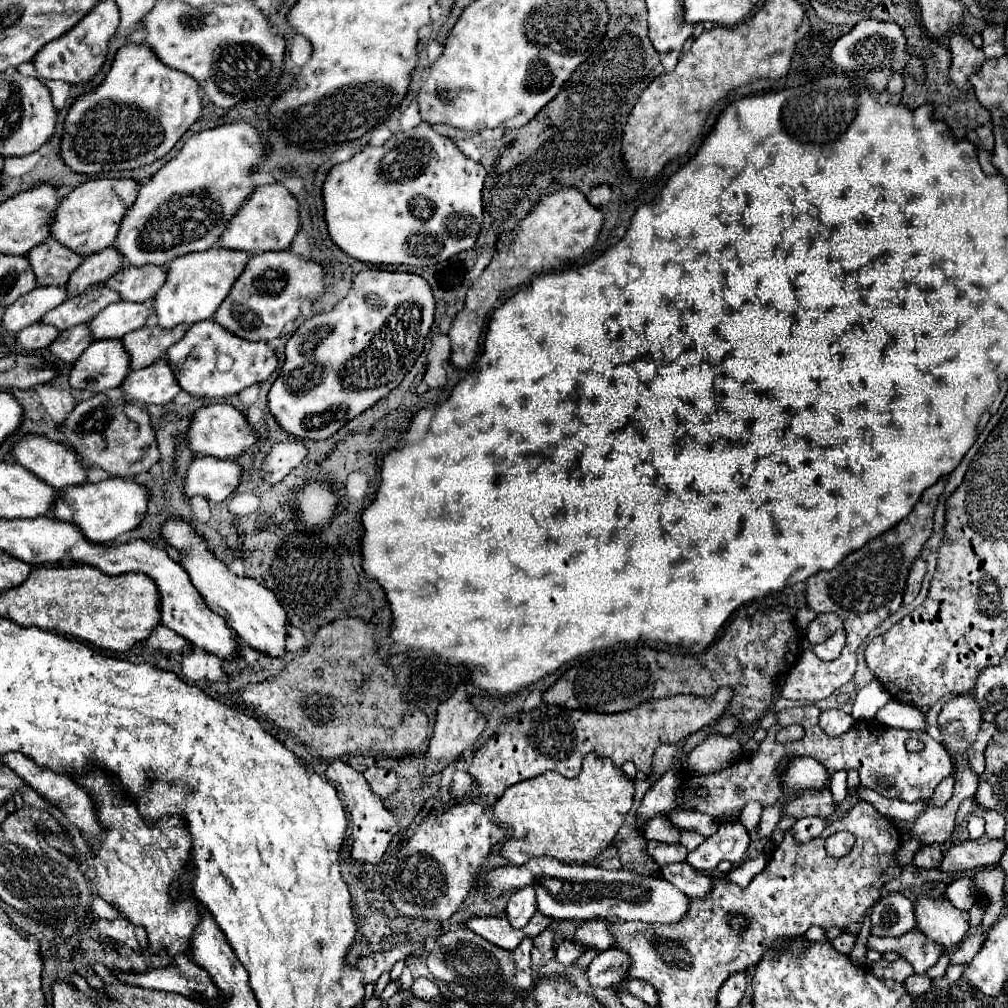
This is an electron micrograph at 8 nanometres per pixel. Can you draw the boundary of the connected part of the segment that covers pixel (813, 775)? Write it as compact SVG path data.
M799 757L795 759L783 777L783 789L785 793L797 795L803 789L821 789L829 783L829 775L821 763L817 763L811 757Z

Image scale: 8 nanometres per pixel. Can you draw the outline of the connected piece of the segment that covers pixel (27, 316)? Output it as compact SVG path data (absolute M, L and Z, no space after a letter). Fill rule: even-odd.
M35 287L29 295L23 295L17 303L9 305L3 315L1 329L9 335L17 335L23 327L29 327L41 317L61 305L67 299L65 287Z

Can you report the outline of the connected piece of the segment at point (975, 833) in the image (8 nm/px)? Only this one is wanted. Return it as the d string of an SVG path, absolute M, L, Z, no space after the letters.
M971 815L969 823L967 823L967 829L969 829L969 837L971 839L979 839L985 833L985 821L983 821L983 817Z

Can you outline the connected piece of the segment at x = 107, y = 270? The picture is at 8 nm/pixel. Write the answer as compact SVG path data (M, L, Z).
M107 247L103 251L83 257L83 263L71 273L71 277L65 285L67 295L69 297L81 295L87 287L109 279L109 275L115 275L115 271L121 267L123 267L123 259L117 255L117 251L113 247Z

